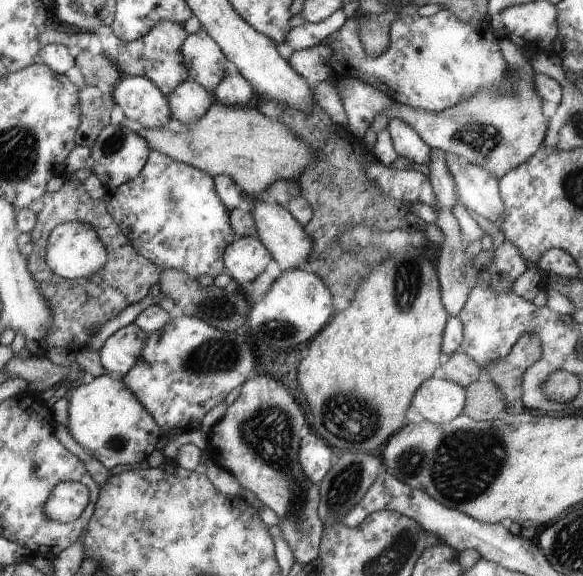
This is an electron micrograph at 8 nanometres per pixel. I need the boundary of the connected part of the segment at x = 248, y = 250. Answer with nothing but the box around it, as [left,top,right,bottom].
[224,237,271,287]

